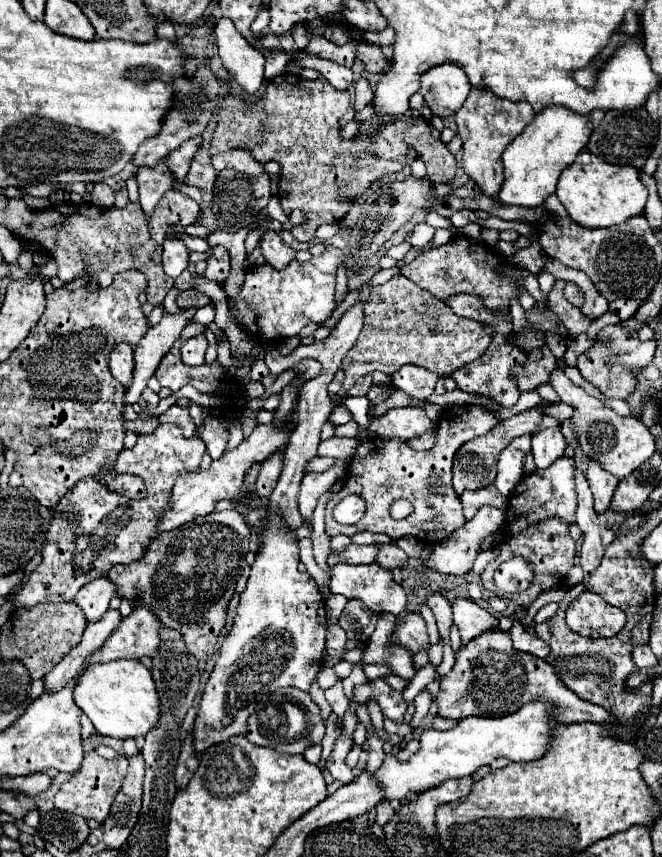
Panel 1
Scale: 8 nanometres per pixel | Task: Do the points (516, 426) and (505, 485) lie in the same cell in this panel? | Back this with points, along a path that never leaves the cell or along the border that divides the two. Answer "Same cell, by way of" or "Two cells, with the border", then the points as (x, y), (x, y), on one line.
Two cells, with the border (494, 484), (497, 476), (498, 456), (501, 454), (501, 451), (513, 439), (521, 437), (521, 435), (532, 434)

